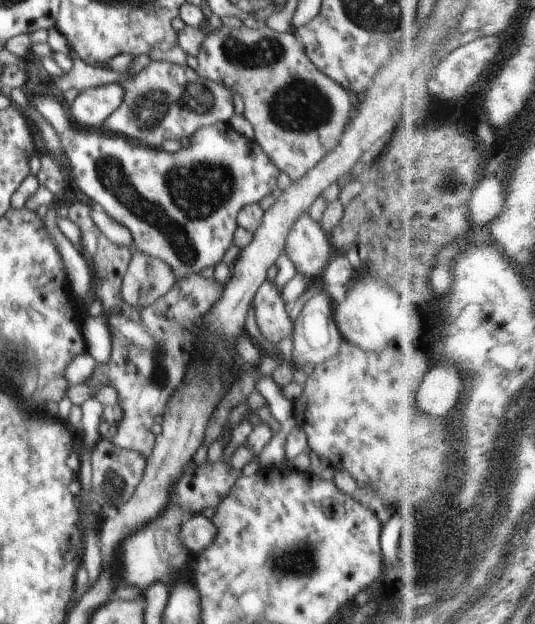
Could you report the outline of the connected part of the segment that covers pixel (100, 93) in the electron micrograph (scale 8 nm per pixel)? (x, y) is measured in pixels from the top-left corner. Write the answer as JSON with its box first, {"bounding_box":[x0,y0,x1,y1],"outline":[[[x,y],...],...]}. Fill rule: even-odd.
{"bounding_box":[70,83,124,129],"outline":[[[118,83],[105,84],[80,91],[70,105],[70,117],[80,129],[100,129],[102,123],[122,105],[124,89]]]}

